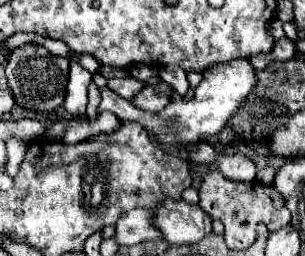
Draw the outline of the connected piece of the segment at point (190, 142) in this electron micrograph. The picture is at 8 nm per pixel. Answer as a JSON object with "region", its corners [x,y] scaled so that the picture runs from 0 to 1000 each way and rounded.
{"region":[[[803,227],[744,242],[744,250],[711,250],[705,266],[685,266],[666,281],[659,328],[639,344],[639,367],[626,391],[587,391],[587,398],[554,398],[548,422],[528,438],[469,438],[449,430],[423,391],[384,375],[364,359],[351,336],[331,344],[331,430],[370,438],[390,469],[423,469],[423,477],[456,477],[502,539],[508,539],[508,500],[521,492],[521,563],[534,570],[567,570],[567,578],[600,578],[613,594],[633,594],[659,547],[679,531],[705,531],[725,516],[725,500],[744,484],[751,453],[777,430],[777,414],[797,398],[797,383],[823,359],[836,336],[843,297],[823,250]]]}

